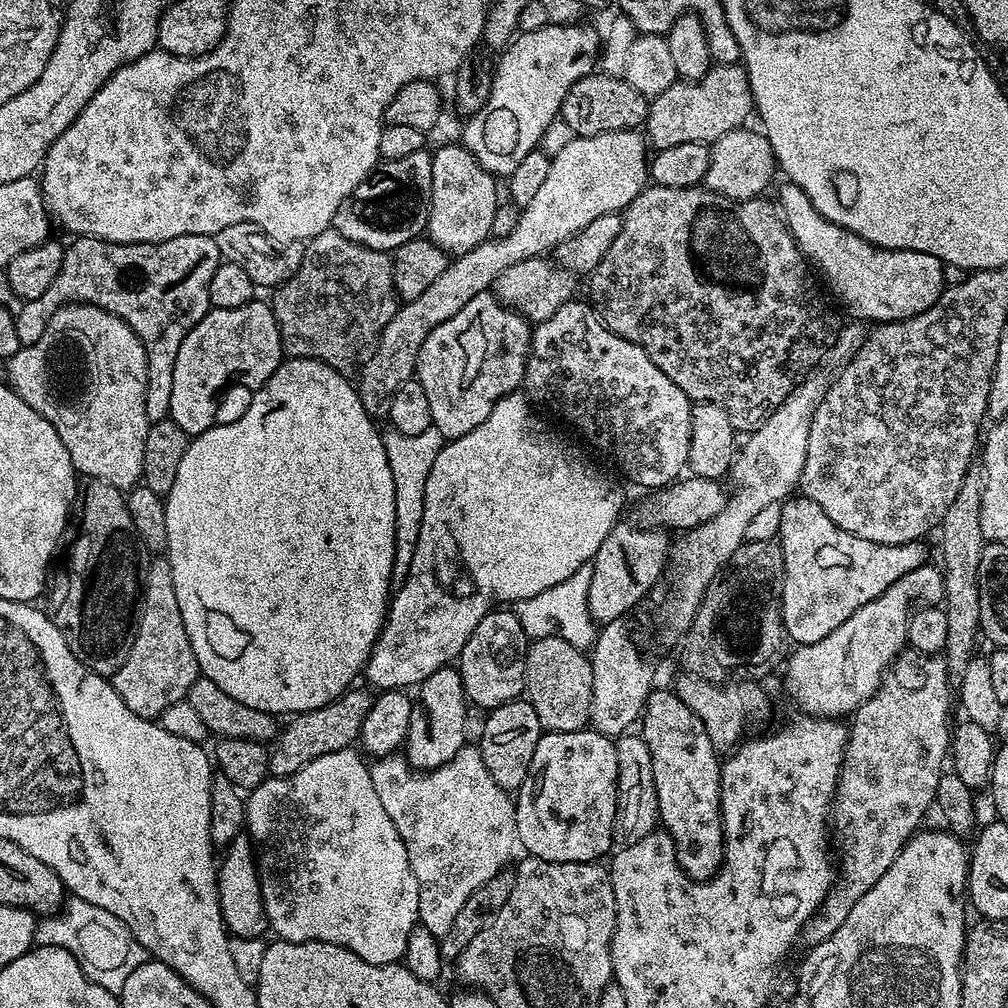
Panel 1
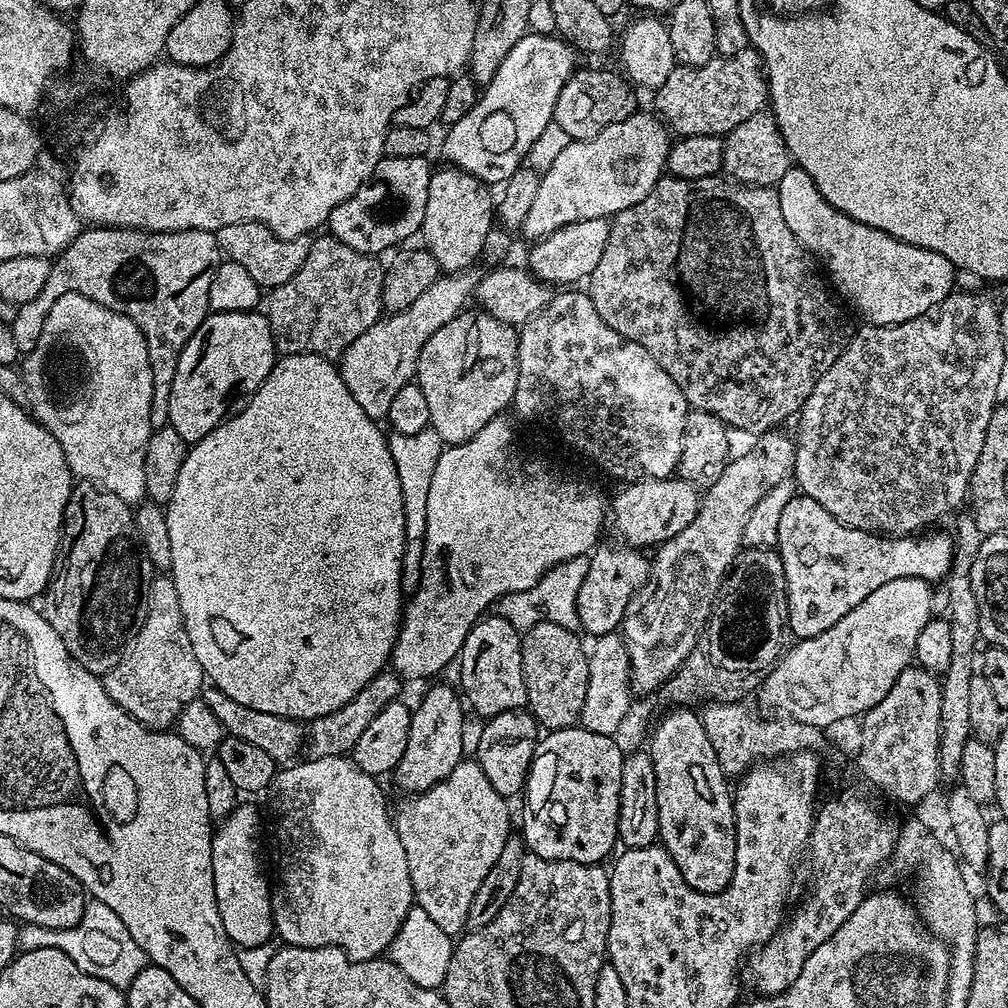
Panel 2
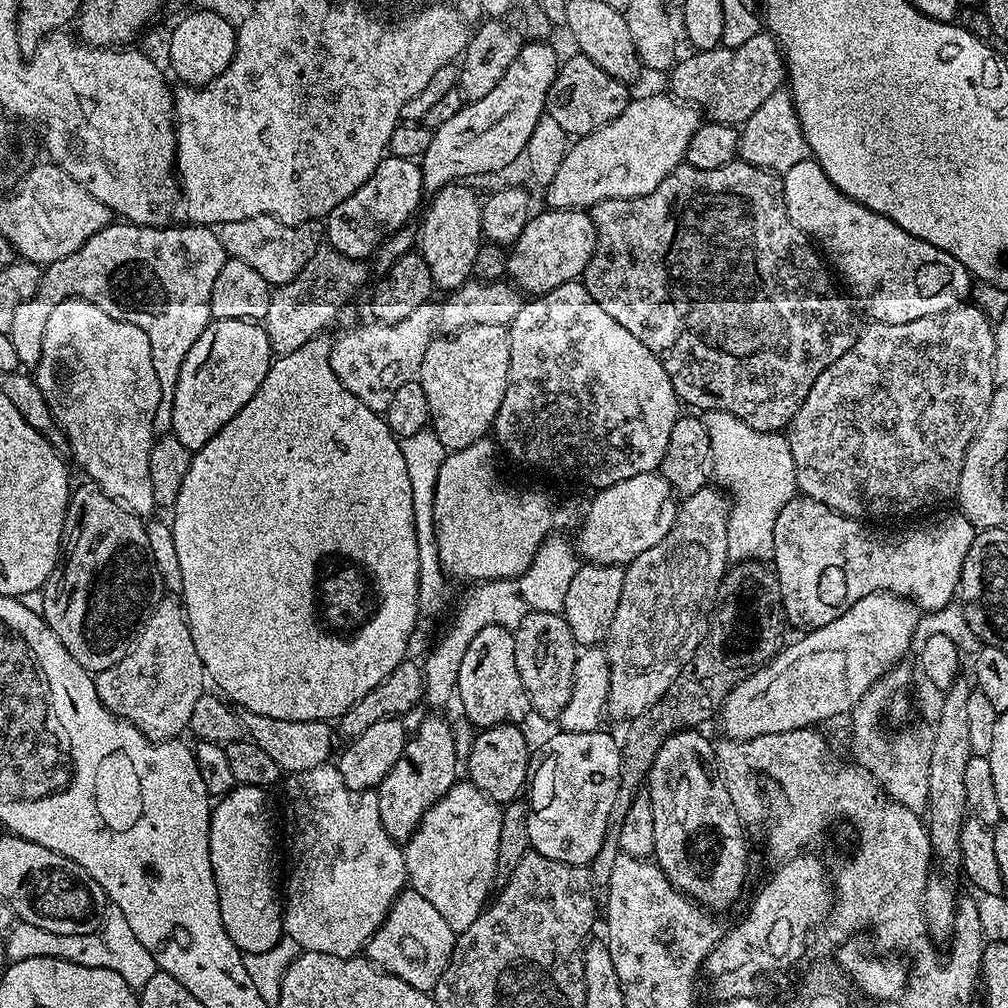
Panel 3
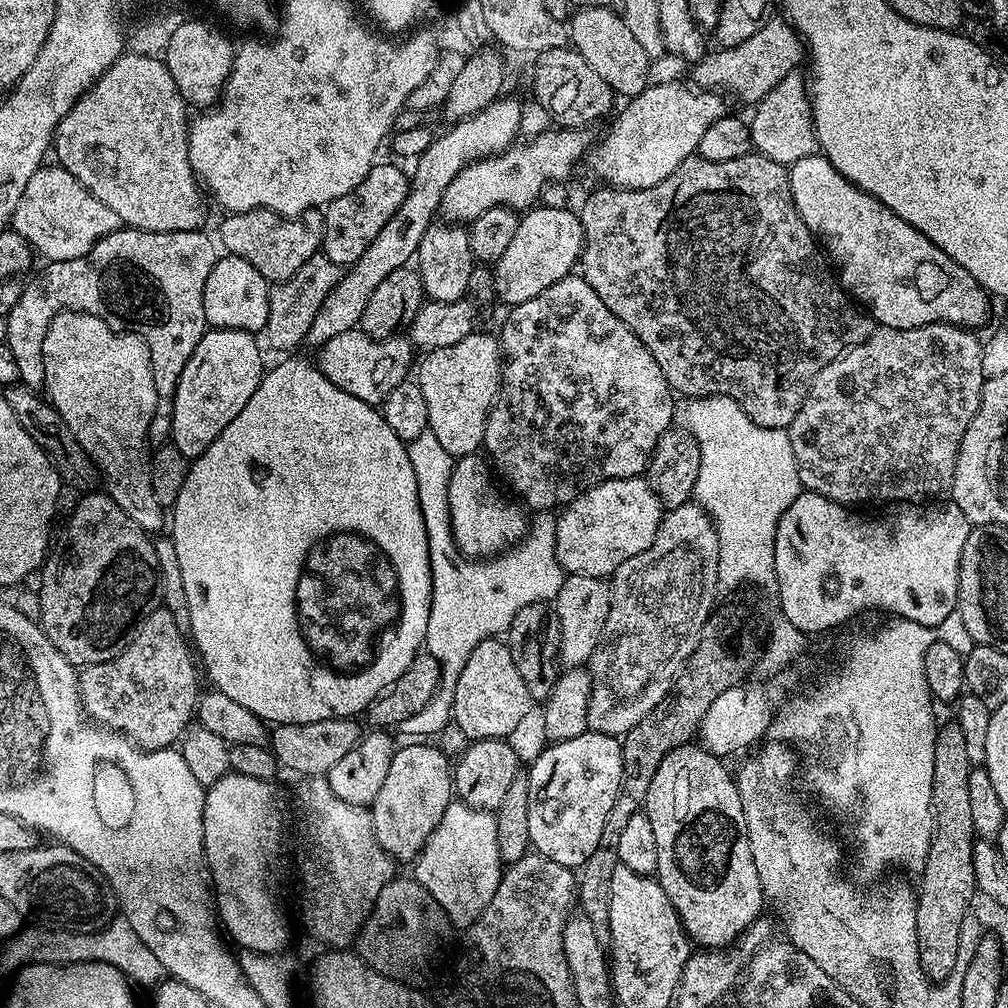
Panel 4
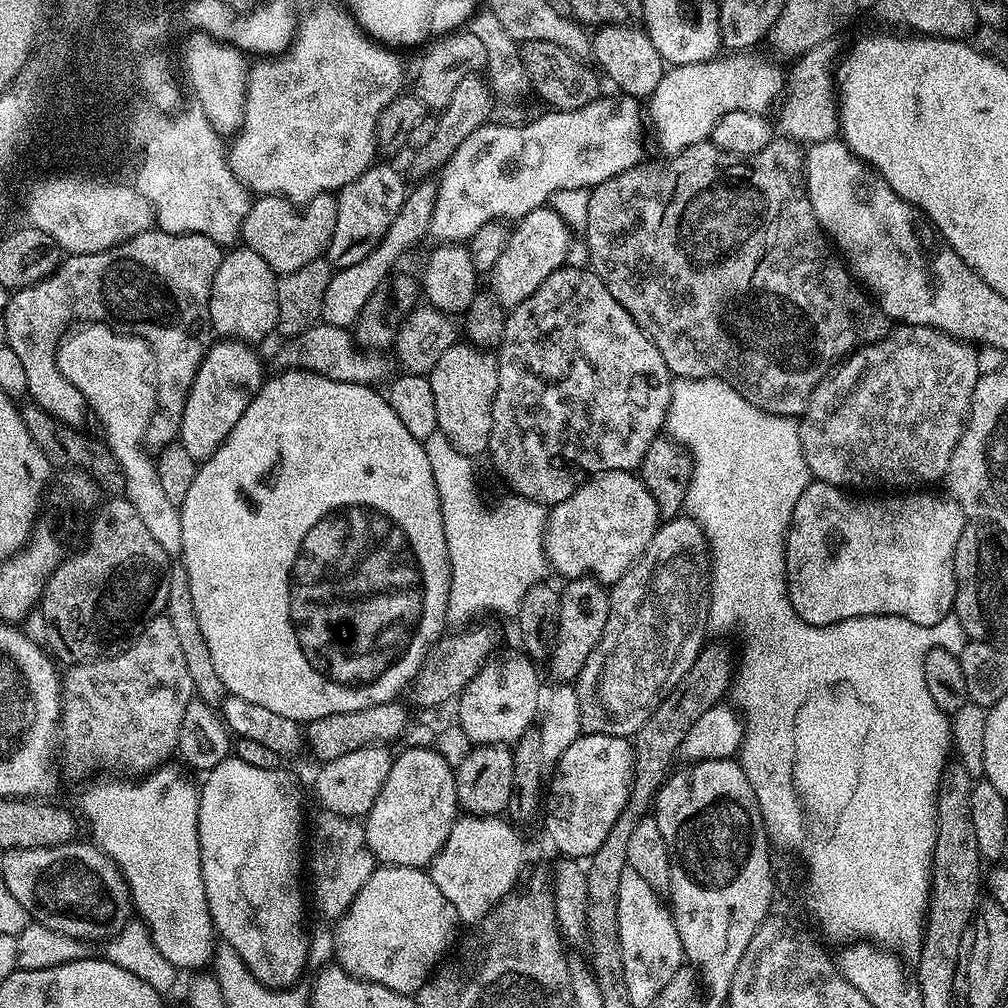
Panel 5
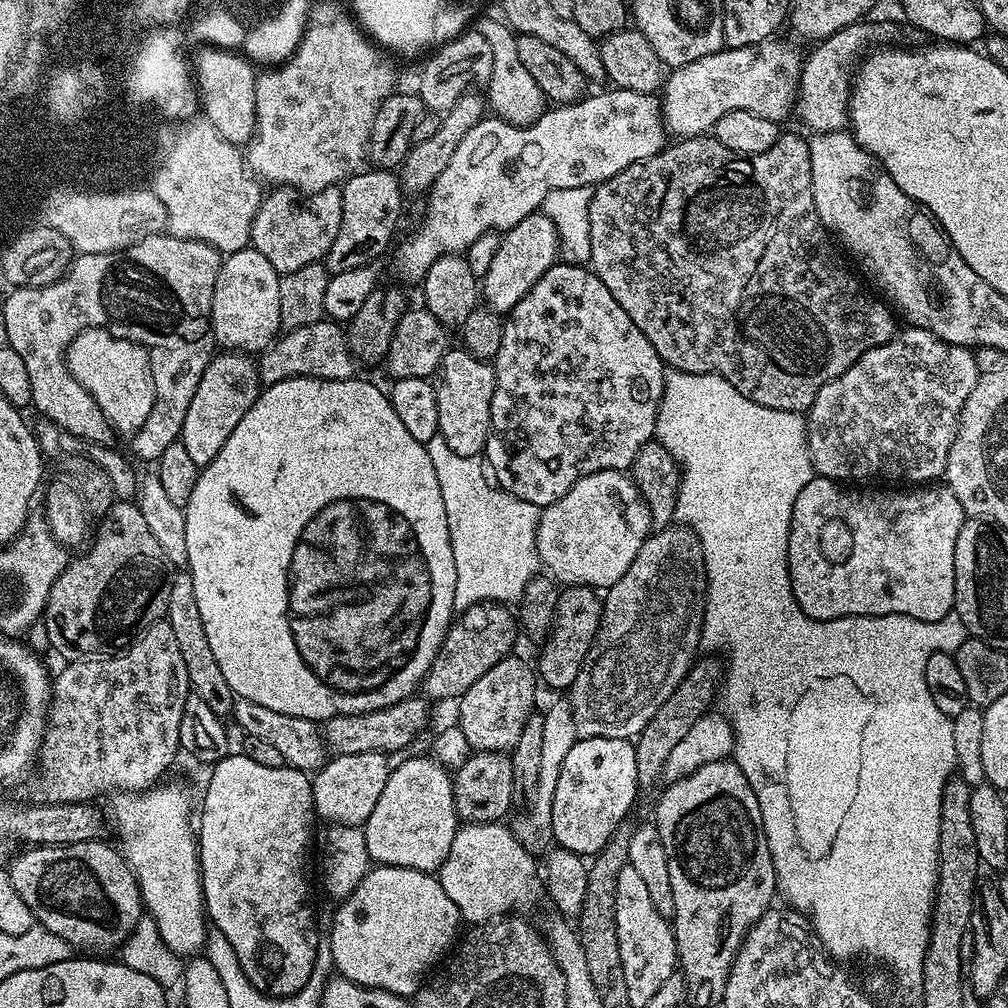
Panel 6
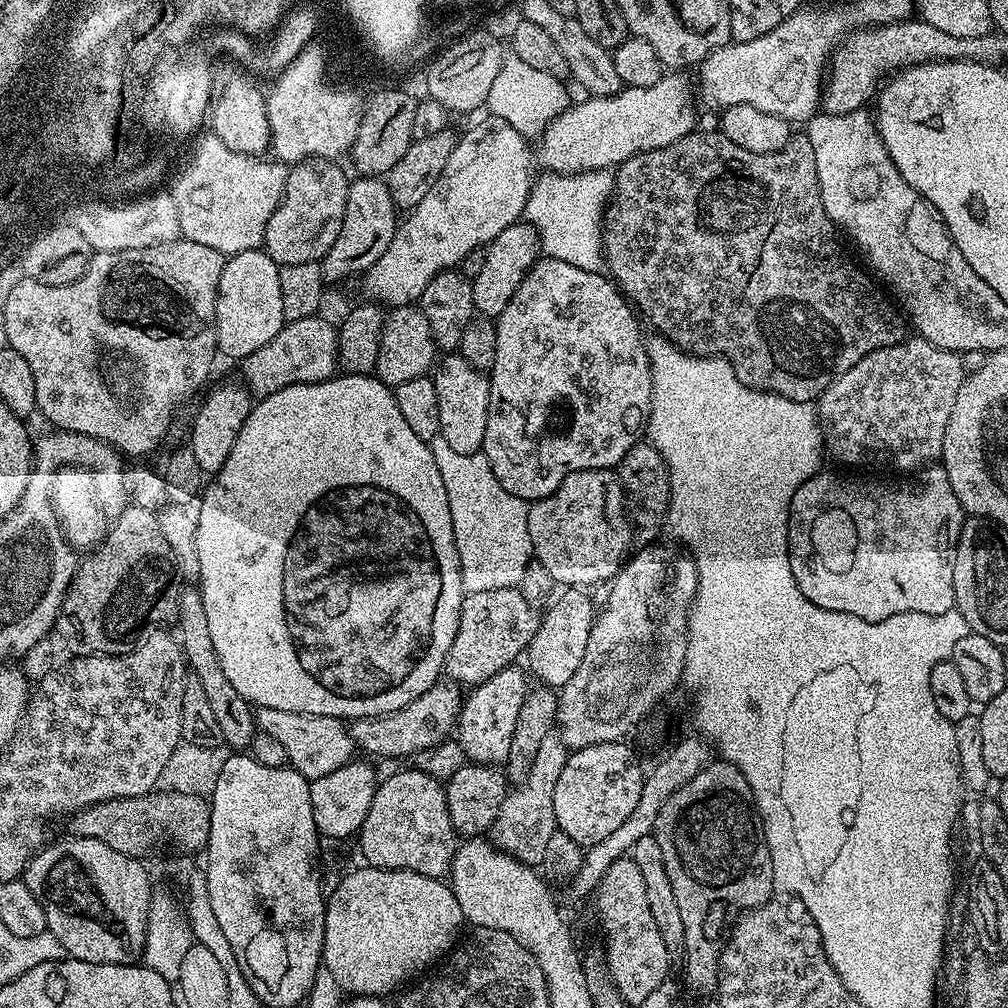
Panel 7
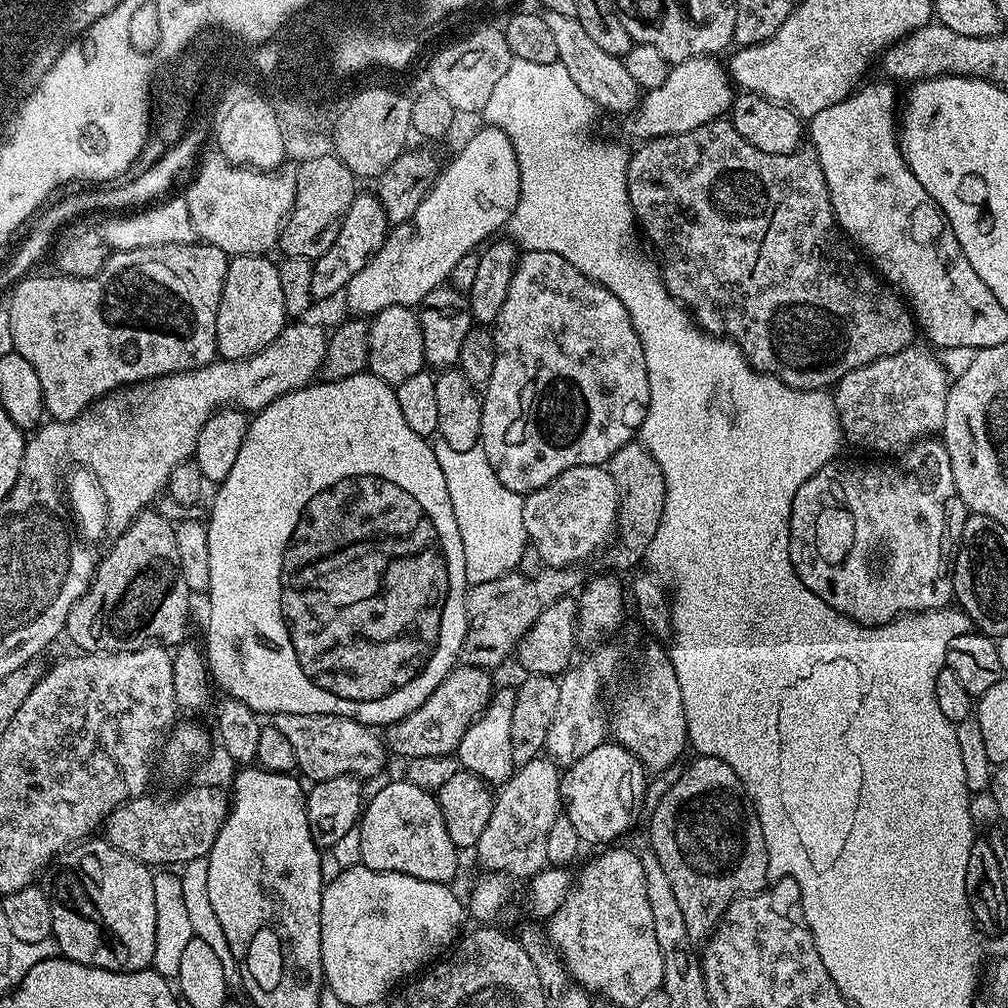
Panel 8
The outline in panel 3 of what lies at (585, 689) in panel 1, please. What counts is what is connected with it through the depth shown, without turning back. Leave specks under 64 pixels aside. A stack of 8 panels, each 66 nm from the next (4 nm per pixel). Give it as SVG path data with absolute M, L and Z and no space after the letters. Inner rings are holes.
M530 610L522 618L522 622L514 630L514 662L518 662L518 674L522 678L522 686L526 686L528 691L528 703L533 709L536 708L544 716L552 716L552 718L559 717L562 710L566 710L566 702L570 702L570 694L574 690L574 668L576 666L576 658L578 655L578 645L574 634L570 630L570 626L564 621L563 615L559 612L537 612Z

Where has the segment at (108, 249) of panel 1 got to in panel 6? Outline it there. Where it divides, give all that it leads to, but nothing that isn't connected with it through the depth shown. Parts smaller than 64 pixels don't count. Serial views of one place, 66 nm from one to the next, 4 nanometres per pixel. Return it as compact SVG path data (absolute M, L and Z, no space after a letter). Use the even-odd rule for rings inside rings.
M157 234L142 238L123 252L77 255L67 272L53 284L12 288L4 300L2 319L6 322L8 347L18 350L30 377L31 407L37 408L43 419L54 422L88 444L107 445L111 441L108 439L114 436L114 429L92 401L92 395L70 374L66 349L87 328L104 328L118 338L133 340L148 349L156 387L156 405L148 421L131 437L132 448L140 460L159 461L166 446L179 441L182 422L186 422L186 410L190 410L190 398L194 398L194 390L198 390L198 382L202 382L202 374L214 355L212 299L221 259L222 253L206 242Z

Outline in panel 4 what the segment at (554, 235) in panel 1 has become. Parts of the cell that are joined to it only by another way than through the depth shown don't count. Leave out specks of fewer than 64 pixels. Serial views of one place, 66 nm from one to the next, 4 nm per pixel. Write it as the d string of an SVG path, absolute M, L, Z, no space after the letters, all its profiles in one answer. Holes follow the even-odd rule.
M664 80L661 84L652 82L642 94L625 103L628 105L621 110L612 129L586 156L586 164L592 167L600 182L617 188L649 188L674 174L674 170L699 149L706 126L725 115L725 97L700 86L685 84L676 80ZM359 327L345 328L348 328L345 332L336 332L325 342L324 349L320 352L320 360L318 359L320 373L330 378L334 386L354 394L354 398L362 398L373 406L379 405L386 398L386 394L394 390L394 386L409 379L411 372L408 371L411 368L413 371L414 349L411 339L404 337L403 340L403 335L397 334L386 336L383 340L375 340L373 336L361 332Z

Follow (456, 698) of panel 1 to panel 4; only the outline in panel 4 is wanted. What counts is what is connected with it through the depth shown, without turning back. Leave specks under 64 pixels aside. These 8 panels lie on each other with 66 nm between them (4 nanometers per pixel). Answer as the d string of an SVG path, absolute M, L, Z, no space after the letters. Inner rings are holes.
M408 742L408 745L397 747L394 762L390 762L390 770L382 787L378 789L378 798L370 806L375 834L380 845L393 858L393 861L415 861L416 857L426 846L430 834L442 822L442 814L446 814L449 804L454 800L454 768L449 757L441 752L440 748L432 742Z

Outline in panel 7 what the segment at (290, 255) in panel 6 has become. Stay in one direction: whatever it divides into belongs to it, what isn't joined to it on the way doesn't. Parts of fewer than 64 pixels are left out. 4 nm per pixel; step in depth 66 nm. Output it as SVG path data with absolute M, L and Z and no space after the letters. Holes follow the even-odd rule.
M311 159L289 167L286 190L266 222L263 251L281 266L294 266L302 262L319 262L334 246L338 230L342 230L342 217L346 215L346 198L350 176L336 162Z

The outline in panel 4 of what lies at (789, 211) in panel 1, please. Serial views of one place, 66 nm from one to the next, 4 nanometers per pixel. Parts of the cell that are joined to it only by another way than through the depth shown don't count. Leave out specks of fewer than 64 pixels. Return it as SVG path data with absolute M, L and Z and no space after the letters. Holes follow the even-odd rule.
M817 154L802 158L791 165L789 176L792 197L802 222L806 222L826 249L831 263L838 269L840 283L867 309L877 325L917 328L927 324L957 324L959 328L976 330L979 324L987 322L990 293L974 279L970 270L958 266L950 254L943 252L926 234L900 218L878 198L848 181L827 156Z

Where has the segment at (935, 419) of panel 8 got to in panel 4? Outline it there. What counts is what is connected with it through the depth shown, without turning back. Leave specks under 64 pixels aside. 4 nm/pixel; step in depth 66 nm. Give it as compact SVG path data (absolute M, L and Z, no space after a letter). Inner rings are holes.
M927 324L926 326L918 326L917 328L886 328L877 327L870 338L866 338L866 342L862 342L858 346L854 346L844 355L839 356L834 362L830 362L822 370L822 374L818 374L818 378L814 378L814 382L810 386L810 390L806 394L806 402L802 402L802 410L798 410L798 414L794 414L794 422L788 425L786 431L790 438L790 446L794 450L794 458L798 466L798 478L801 485L807 491L817 492L826 498L836 500L839 504L849 506L860 506L856 504L868 504L871 500L900 500L896 502L920 502L925 498L936 498L940 491L951 489L952 479L954 478L954 466L958 462L958 450L962 446L962 438L966 434L966 430L970 426L970 422L974 418L974 414L978 414L978 406L982 398L982 390L984 389L985 374L982 370L982 354L984 353L984 345L981 337L976 337L977 333L970 328L959 328L957 324Z

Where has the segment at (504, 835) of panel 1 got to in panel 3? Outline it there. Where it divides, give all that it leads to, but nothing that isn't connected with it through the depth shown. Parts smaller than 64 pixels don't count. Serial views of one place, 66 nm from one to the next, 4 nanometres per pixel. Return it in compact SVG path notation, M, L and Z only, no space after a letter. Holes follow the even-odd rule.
M457 782L425 814L416 833L403 845L411 891L422 894L457 934L467 932L489 903L492 880L497 879L501 811L501 805L471 782Z

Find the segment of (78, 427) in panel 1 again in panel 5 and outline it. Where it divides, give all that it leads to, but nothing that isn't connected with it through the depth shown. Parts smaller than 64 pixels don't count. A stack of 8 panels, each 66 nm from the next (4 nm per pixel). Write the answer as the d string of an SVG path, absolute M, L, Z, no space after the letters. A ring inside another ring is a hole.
M84 322L77 332L65 331L56 345L56 369L80 392L87 411L96 415L104 431L103 443L120 464L124 475L123 495L138 510L138 518L162 550L179 553L182 522L177 504L170 502L158 483L156 461L144 447L144 432L157 410L158 369L156 355L142 338L125 334L103 322Z

